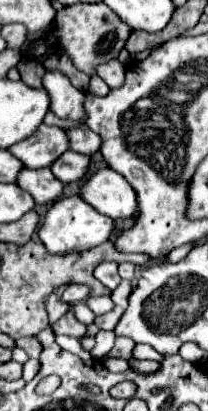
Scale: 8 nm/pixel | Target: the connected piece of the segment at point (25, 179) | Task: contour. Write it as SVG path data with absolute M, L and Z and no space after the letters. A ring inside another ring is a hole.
M49 167L23 169L19 173L17 185L23 187L27 193L31 193L37 205L49 205L49 203L57 201L65 187L59 179L55 179L55 175L51 173Z

